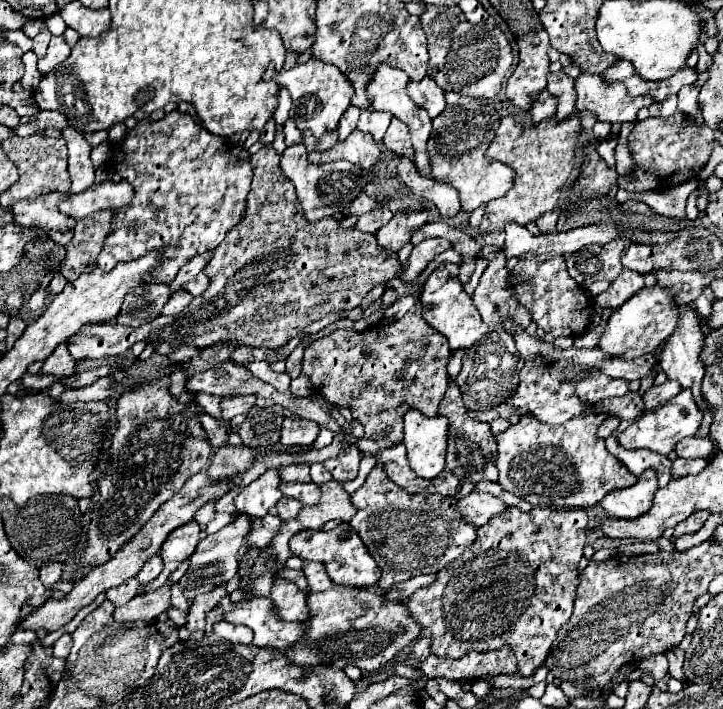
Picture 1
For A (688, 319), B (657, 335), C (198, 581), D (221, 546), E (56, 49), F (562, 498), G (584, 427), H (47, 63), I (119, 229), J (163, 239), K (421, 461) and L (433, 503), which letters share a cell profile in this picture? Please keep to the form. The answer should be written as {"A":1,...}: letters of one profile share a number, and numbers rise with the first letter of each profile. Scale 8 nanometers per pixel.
{"A":1,"B":2,"C":3,"D":3,"E":4,"F":5,"G":5,"H":4,"I":6,"J":6,"K":7,"L":8}

